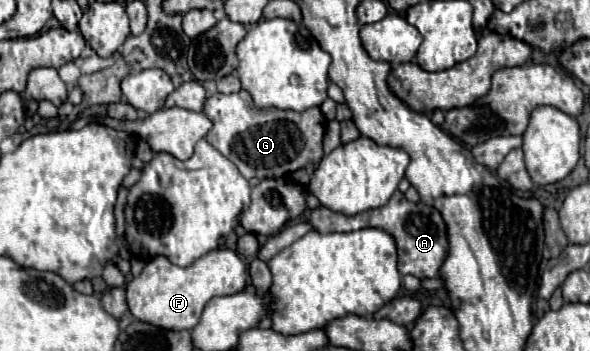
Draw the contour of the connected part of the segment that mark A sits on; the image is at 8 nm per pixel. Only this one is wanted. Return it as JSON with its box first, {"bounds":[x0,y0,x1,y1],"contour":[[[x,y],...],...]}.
{"bounds":[306,190,448,280],"contour":[[[400,190],[394,192],[394,196],[390,198],[390,202],[386,206],[374,208],[370,212],[362,212],[358,216],[344,216],[344,214],[328,210],[324,206],[318,206],[310,212],[306,222],[314,230],[318,228],[318,232],[322,232],[322,234],[332,232],[332,228],[334,228],[334,232],[348,232],[348,230],[360,230],[364,226],[380,228],[380,230],[388,232],[398,242],[398,270],[400,270],[400,274],[402,276],[412,274],[420,280],[440,276],[440,266],[446,260],[446,252],[448,252],[446,224],[444,224],[440,212],[432,206],[422,204],[422,202],[416,202],[416,204],[408,202]]]}

